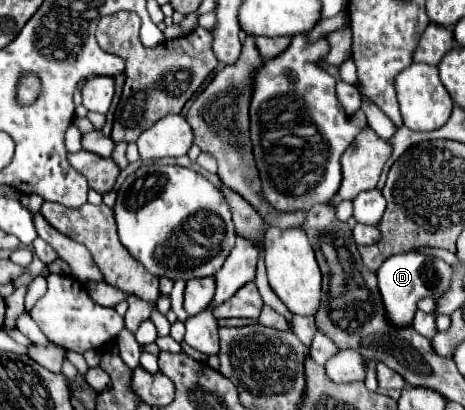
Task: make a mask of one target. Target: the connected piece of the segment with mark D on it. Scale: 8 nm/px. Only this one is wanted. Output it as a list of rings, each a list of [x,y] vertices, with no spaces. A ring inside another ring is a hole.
[[[415,250],[405,252],[405,254],[395,254],[383,262],[383,266],[377,270],[379,278],[379,294],[383,300],[385,316],[387,322],[395,328],[407,328],[411,326],[411,320],[417,312],[417,300],[431,296],[439,298],[441,296],[441,278],[443,278],[443,266],[441,260],[437,258],[427,258]]]

